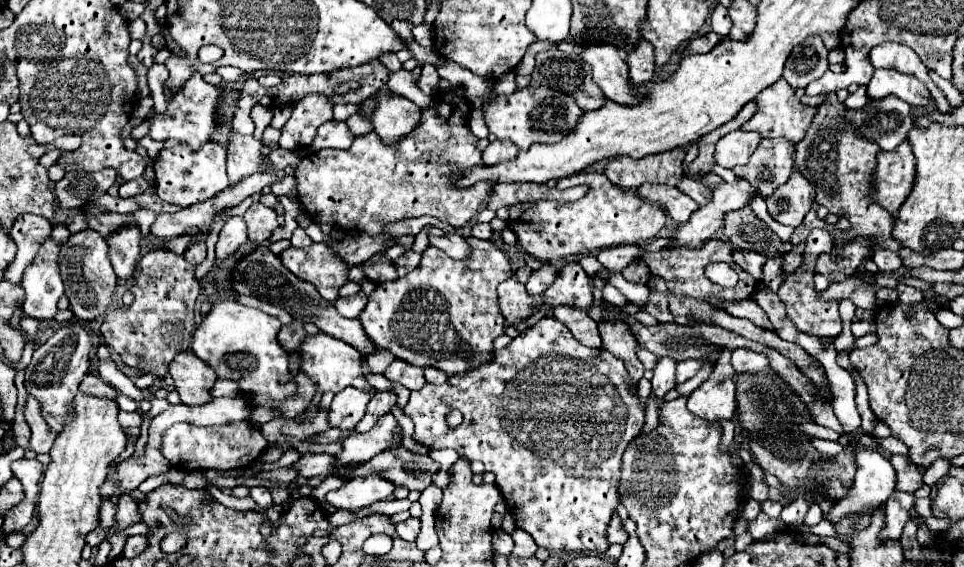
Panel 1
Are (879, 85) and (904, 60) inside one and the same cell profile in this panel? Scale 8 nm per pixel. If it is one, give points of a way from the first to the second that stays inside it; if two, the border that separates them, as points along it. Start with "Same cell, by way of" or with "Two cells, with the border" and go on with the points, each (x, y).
Two cells, with the border (874, 69), (896, 69), (901, 73), (913, 74), (924, 82), (931, 97)

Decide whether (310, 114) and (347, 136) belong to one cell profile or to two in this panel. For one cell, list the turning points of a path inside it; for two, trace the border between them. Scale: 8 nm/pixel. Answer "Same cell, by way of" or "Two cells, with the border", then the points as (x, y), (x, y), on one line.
Two cells, with the border (308, 149), (310, 147), (310, 144), (313, 142), (314, 136), (316, 135), (316, 130), (322, 124), (325, 124), (326, 122), (329, 122), (333, 119)

